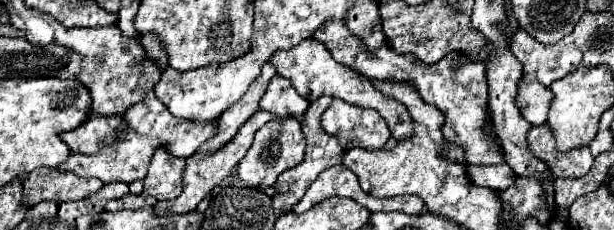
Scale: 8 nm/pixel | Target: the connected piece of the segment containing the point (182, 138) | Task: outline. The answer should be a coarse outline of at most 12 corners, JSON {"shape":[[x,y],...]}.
{"shape":[[153,91],[123,115],[131,133],[59,171],[131,183],[165,145],[191,157],[215,121],[179,121]]}

